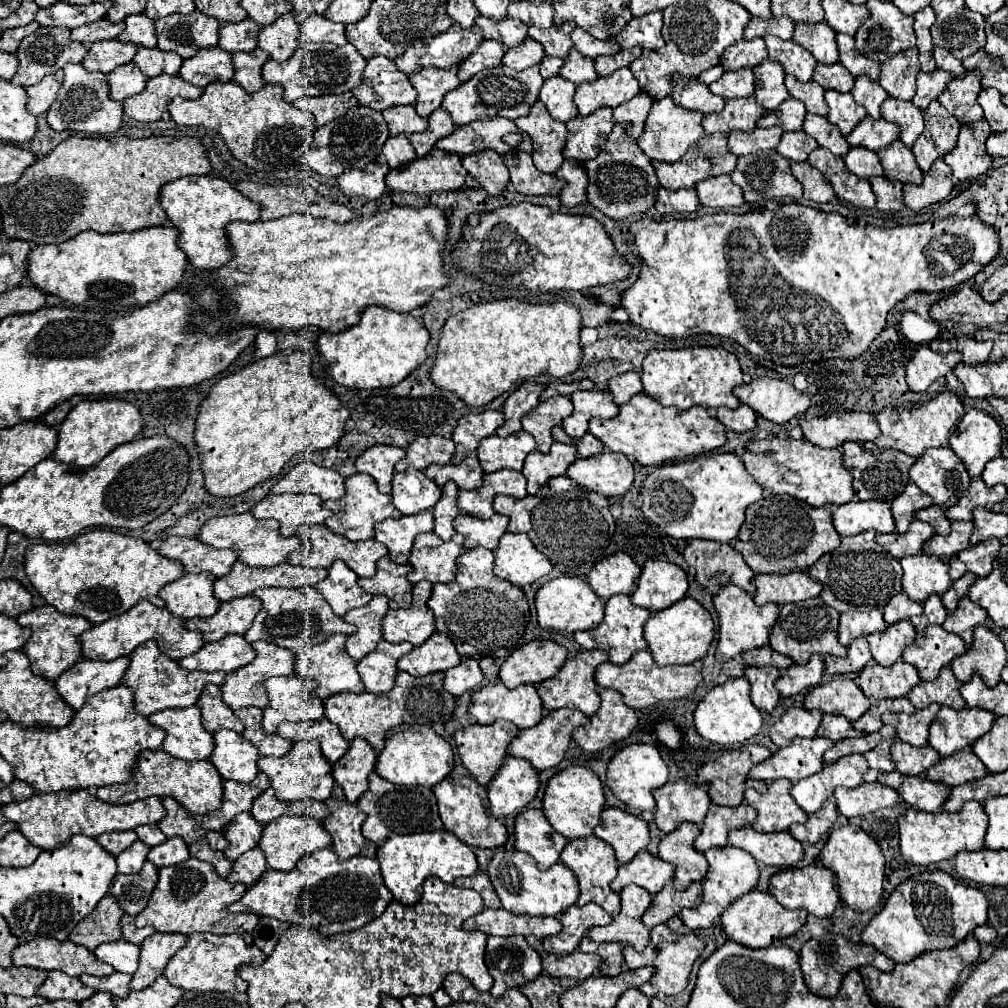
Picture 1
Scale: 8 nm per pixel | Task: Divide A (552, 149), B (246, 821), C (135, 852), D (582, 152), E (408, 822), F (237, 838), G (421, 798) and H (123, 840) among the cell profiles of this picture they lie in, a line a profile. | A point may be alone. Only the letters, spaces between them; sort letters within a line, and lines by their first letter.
A
B F
C
D
E G
H

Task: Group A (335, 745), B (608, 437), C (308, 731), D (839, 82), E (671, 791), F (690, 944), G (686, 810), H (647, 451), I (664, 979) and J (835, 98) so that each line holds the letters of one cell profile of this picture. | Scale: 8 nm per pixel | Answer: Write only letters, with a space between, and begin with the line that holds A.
A C
B H
D
E G
F I
J

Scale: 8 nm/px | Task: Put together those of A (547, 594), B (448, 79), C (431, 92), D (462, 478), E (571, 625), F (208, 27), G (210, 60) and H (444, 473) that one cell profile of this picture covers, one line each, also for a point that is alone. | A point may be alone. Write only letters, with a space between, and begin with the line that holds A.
A E
B C
D H
F
G

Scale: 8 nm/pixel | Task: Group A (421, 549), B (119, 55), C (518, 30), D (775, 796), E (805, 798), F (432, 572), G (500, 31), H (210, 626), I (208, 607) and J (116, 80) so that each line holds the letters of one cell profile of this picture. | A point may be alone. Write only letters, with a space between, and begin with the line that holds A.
A F
B
C G
D
E
H
I
J

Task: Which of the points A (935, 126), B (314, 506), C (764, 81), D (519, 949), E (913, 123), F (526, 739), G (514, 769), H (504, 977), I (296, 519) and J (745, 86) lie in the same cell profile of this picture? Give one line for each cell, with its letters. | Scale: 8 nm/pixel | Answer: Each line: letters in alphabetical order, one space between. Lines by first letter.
A
B I
C
D H
E
F
G
J

